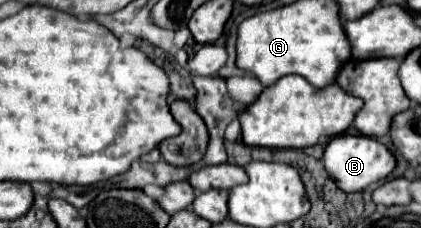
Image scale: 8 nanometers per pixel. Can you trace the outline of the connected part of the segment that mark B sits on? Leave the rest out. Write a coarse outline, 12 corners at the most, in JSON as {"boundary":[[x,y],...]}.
{"boundary":[[338,135],[324,167],[342,191],[362,191],[396,167],[386,145]]}

